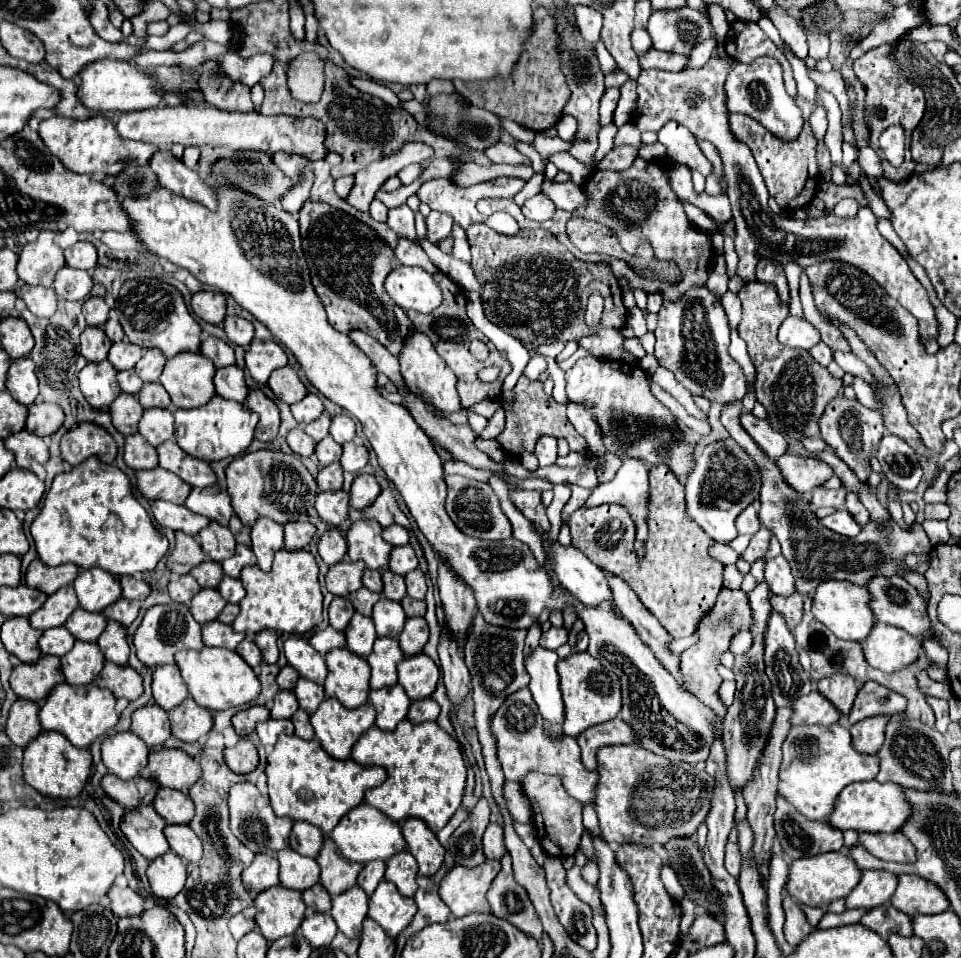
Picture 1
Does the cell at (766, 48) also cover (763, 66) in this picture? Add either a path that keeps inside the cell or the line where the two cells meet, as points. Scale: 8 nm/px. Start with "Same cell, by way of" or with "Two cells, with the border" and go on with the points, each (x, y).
Two cells, with the border (734, 61), (748, 64), (753, 63), (755, 58), (759, 56), (772, 56), (774, 59), (777, 59), (783, 67), (785, 90), (795, 98)

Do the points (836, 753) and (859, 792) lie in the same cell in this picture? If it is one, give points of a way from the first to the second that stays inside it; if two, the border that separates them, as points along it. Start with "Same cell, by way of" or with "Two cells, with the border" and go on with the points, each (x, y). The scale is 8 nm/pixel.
Two cells, with the border (825, 820), (833, 811), (834, 801), (844, 787), (850, 786), (855, 782), (866, 782), (875, 779)

